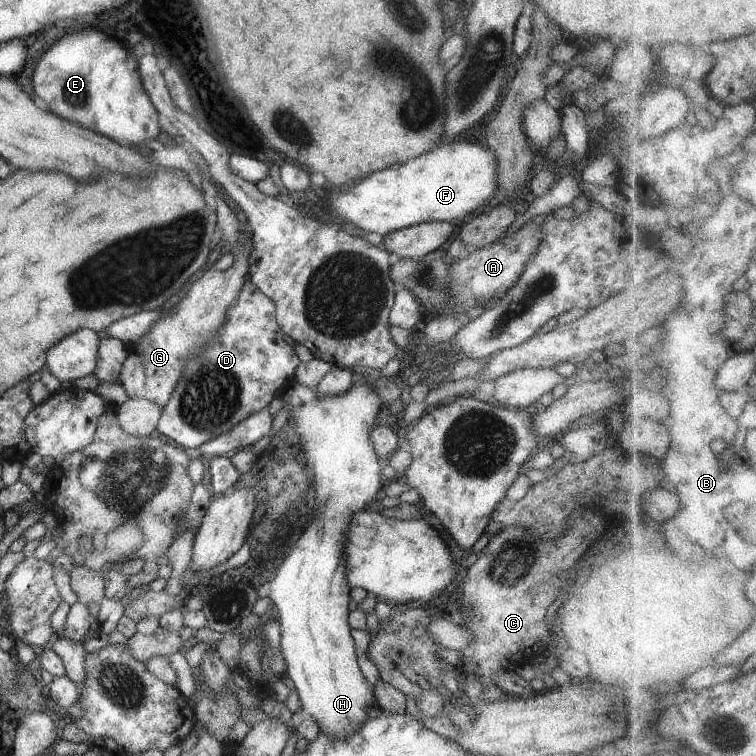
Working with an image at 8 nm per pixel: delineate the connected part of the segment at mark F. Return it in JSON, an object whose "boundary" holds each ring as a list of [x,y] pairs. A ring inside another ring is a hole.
{"boundary":[[[462,136],[454,142],[448,142],[432,152],[424,152],[401,165],[369,174],[365,179],[344,189],[330,189],[329,206],[336,210],[344,222],[352,222],[354,226],[366,232],[377,232],[383,237],[418,223],[446,221],[456,226],[495,202],[497,176],[498,159],[494,151],[488,145],[466,142]]]}

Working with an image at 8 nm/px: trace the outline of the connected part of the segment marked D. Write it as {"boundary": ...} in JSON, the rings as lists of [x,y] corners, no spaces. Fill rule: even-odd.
{"boundary":[[[246,276],[247,281],[244,283],[242,287],[241,293],[239,294],[239,299],[237,303],[229,308],[229,311],[226,315],[225,323],[222,325],[221,330],[217,333],[217,338],[215,341],[209,345],[205,351],[196,359],[191,359],[191,361],[186,365],[184,374],[180,379],[180,382],[177,384],[177,387],[174,389],[173,395],[170,397],[170,400],[166,403],[166,406],[163,408],[160,420],[158,421],[155,434],[162,434],[162,436],[166,436],[166,438],[170,438],[170,440],[174,440],[180,445],[182,448],[200,448],[202,444],[216,438],[218,435],[229,431],[234,425],[237,425],[241,420],[260,412],[262,409],[266,409],[273,396],[278,394],[278,390],[288,382],[288,380],[292,380],[295,374],[296,367],[300,362],[298,356],[296,355],[296,351],[294,350],[294,346],[288,344],[288,342],[284,341],[283,332],[281,331],[280,325],[276,320],[275,315],[275,304],[273,300],[270,300],[270,297],[267,297],[265,294],[262,294],[249,281],[248,276]]]}

